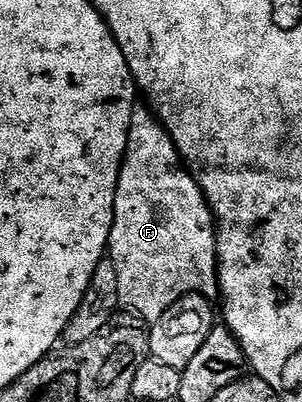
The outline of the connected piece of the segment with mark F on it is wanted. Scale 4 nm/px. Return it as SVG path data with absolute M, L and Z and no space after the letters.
M136 105L119 173L109 243L109 260L117 268L120 307L153 324L187 294L218 299L216 225L203 190L181 161L163 123L146 105Z

